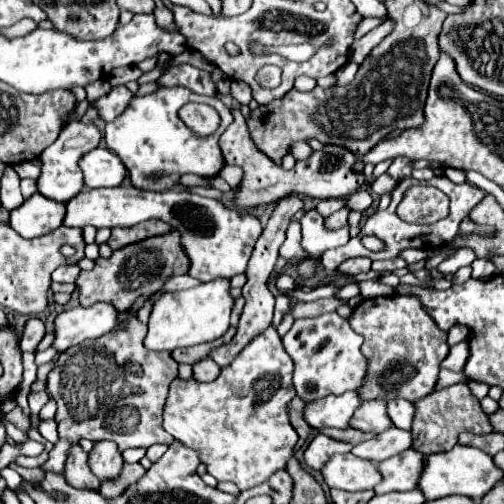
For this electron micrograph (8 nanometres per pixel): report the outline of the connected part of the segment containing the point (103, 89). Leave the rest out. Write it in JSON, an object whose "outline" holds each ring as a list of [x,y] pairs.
{"outline":[[[99,79],[85,87],[87,100],[92,103],[93,99],[97,99],[97,97],[105,95],[105,93],[108,93],[111,88],[112,86],[109,83],[108,79]]]}

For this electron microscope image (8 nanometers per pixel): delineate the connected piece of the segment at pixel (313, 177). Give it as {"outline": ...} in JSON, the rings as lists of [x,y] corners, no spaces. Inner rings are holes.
{"outline":[[[231,108],[233,114],[233,123],[227,127],[227,131],[221,133],[219,137],[219,146],[223,152],[226,164],[243,167],[243,179],[239,187],[233,191],[233,205],[239,209],[249,209],[255,205],[267,205],[267,203],[279,203],[283,195],[309,195],[317,199],[329,199],[329,197],[345,197],[355,193],[363,183],[365,177],[363,173],[353,173],[353,163],[357,157],[335,145],[325,145],[323,151],[315,151],[307,161],[297,161],[295,169],[285,171],[283,167],[275,165],[267,155],[263,155],[249,137],[245,117],[241,111]],[[237,111],[237,113],[235,113]]]}

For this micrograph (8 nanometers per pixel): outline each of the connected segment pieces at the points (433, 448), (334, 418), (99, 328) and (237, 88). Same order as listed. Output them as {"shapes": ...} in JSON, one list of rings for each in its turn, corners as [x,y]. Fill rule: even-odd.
{"shapes":[[[[457,383],[439,391],[433,391],[431,395],[417,399],[415,403],[415,419],[413,419],[413,445],[411,449],[431,455],[439,451],[449,451],[453,445],[457,445],[457,437],[463,431],[471,431],[477,435],[487,435],[493,431],[489,417],[481,411],[479,401],[473,397],[467,383]]],[[[347,391],[343,395],[329,395],[307,403],[303,409],[303,417],[313,429],[323,429],[323,427],[345,429],[349,427],[349,419],[359,405],[361,399],[357,397],[357,393]]],[[[95,303],[91,307],[65,309],[55,317],[53,349],[57,353],[67,351],[87,339],[97,339],[115,327],[117,311],[109,303]]],[[[233,81],[231,83],[231,95],[239,101],[239,103],[249,103],[251,101],[251,87],[247,83],[239,83],[239,81]]]]}

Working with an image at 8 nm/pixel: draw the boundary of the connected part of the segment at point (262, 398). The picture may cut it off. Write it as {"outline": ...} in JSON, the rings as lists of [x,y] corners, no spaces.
{"outline":[[[269,327],[265,333],[257,335],[229,367],[223,367],[221,375],[215,381],[197,383],[175,379],[171,383],[169,399],[163,413],[163,429],[175,441],[199,451],[201,463],[217,481],[231,481],[241,491],[247,491],[257,483],[265,483],[275,471],[283,471],[293,455],[293,447],[297,445],[297,433],[287,417],[287,403],[295,397],[291,375],[291,357],[283,349],[281,337],[277,335],[275,327]]]}

